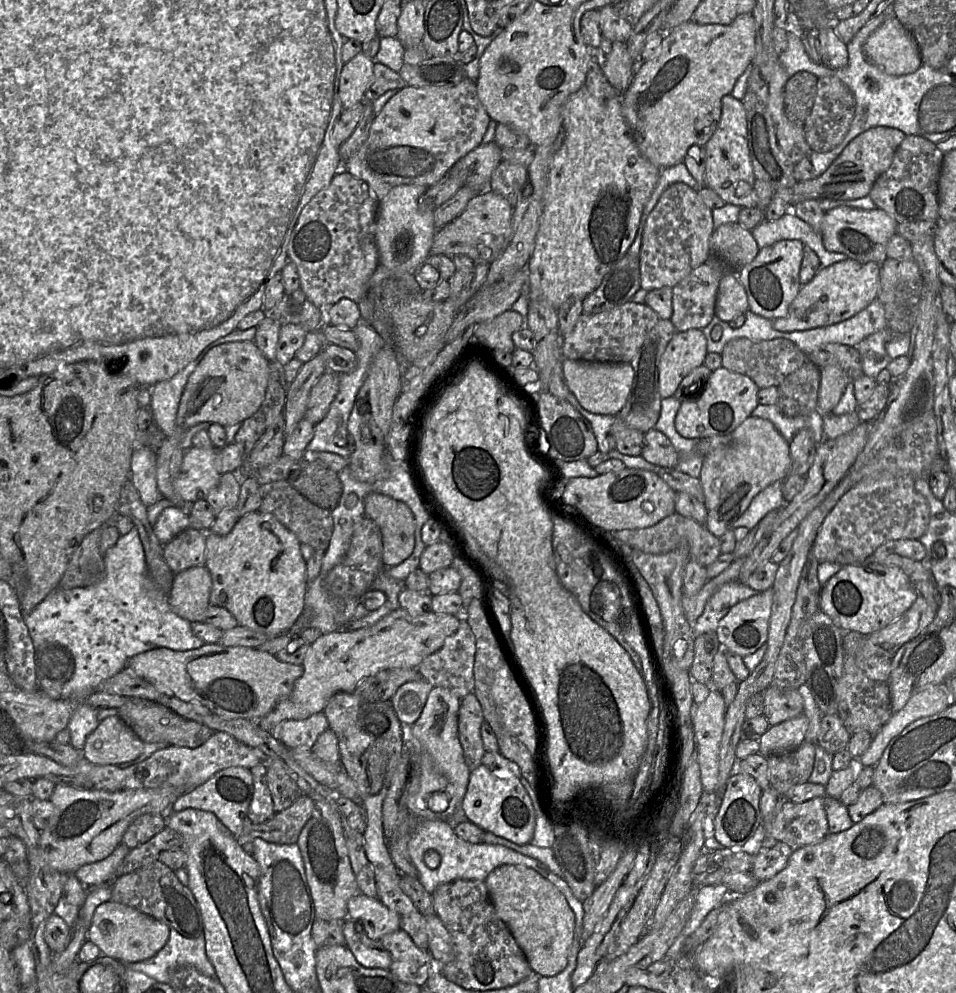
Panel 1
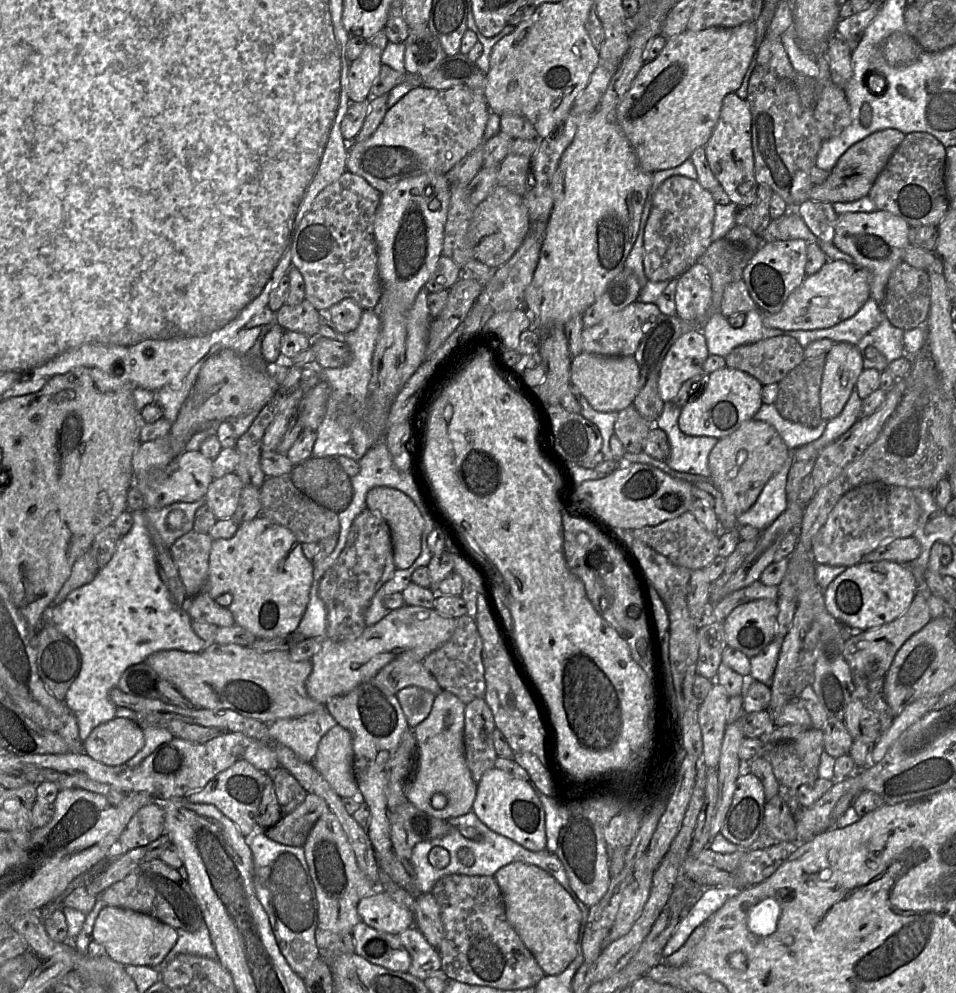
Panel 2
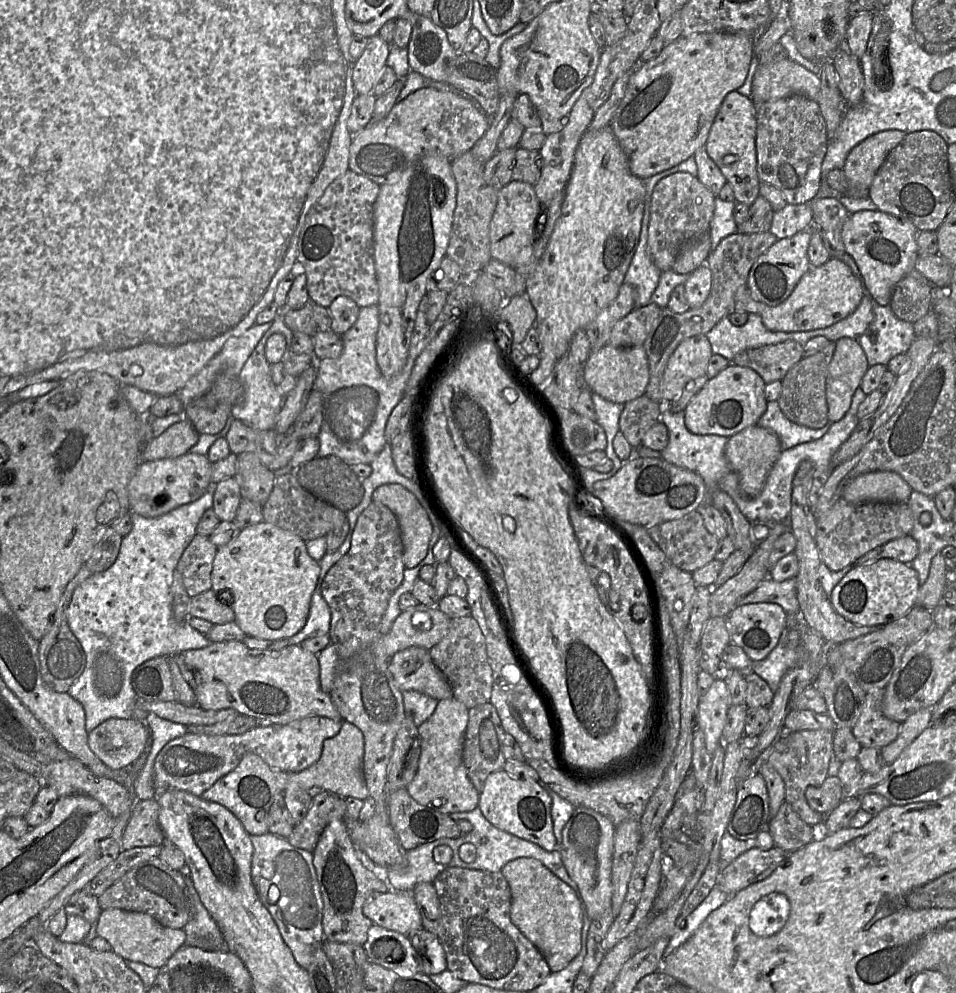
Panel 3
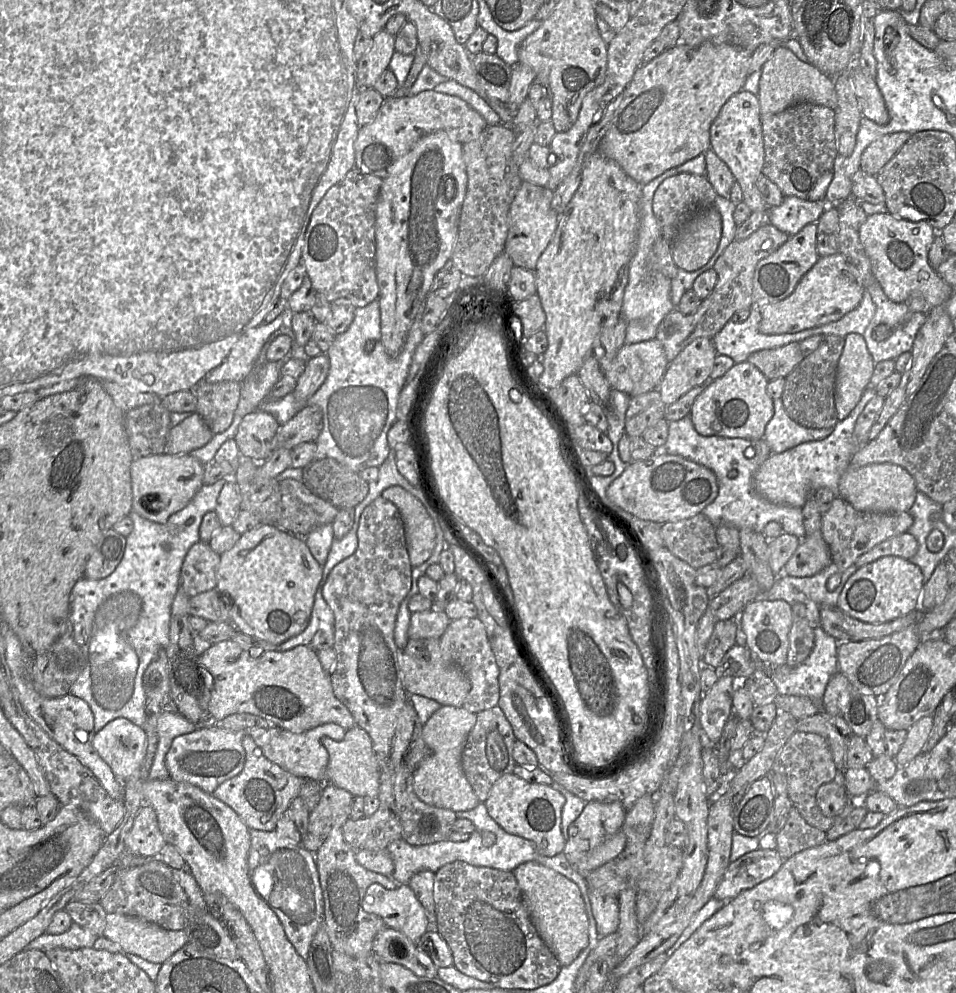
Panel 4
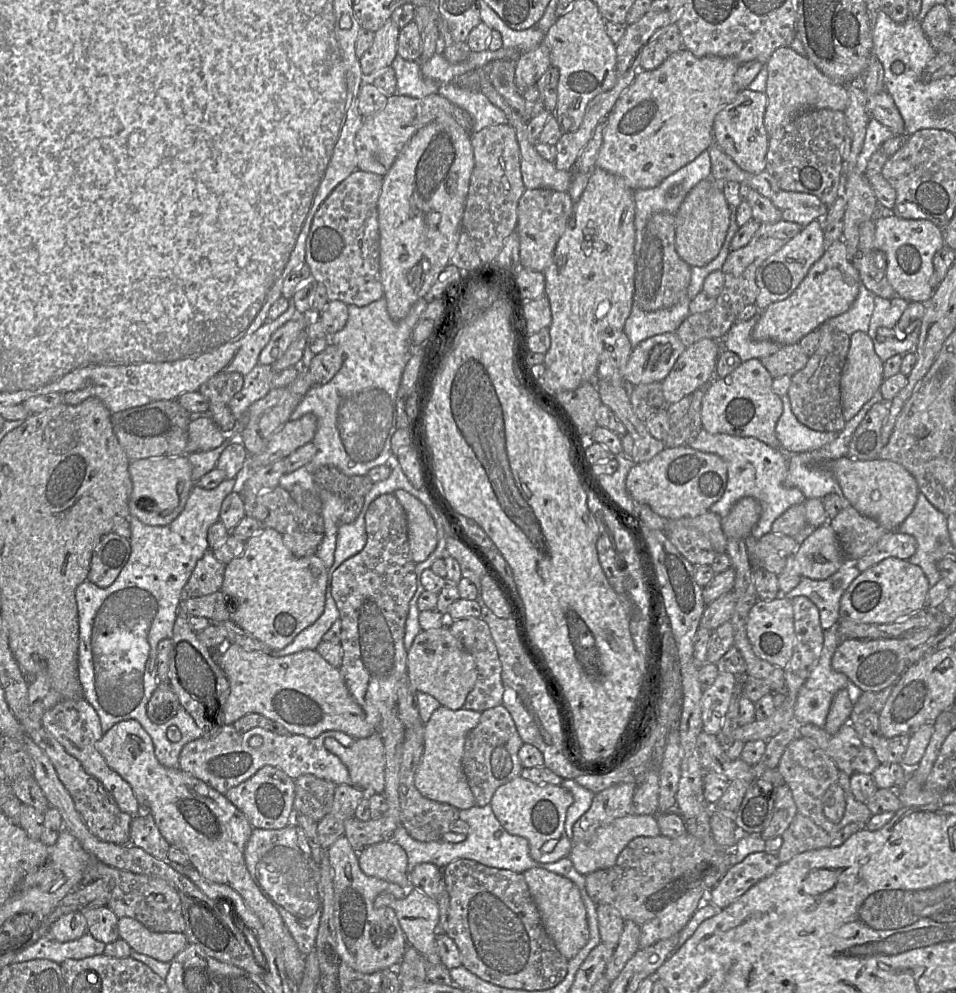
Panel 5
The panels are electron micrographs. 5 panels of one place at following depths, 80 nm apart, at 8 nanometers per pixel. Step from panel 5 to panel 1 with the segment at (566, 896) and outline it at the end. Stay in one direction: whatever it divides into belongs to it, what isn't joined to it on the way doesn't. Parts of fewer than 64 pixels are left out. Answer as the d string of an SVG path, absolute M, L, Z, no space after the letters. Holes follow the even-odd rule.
M516 865L497 867L484 883L496 915L509 928L531 969L546 977L562 972L574 937L575 914L560 890L535 870Z

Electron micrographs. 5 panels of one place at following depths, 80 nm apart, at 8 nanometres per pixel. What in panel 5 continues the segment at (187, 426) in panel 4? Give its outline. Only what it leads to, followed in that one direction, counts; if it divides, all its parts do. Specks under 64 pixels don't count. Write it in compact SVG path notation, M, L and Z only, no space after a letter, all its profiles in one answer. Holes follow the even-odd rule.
M192 414L194 418L190 421L187 429L186 453L195 453L220 447L226 441L226 433L223 432L208 414Z

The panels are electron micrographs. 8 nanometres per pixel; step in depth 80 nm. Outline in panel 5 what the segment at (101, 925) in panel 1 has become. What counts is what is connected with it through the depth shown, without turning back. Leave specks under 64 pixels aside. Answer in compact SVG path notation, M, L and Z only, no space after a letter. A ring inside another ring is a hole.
M130 917L119 918L118 932L132 950L161 962L171 962L188 944L184 933L154 932Z

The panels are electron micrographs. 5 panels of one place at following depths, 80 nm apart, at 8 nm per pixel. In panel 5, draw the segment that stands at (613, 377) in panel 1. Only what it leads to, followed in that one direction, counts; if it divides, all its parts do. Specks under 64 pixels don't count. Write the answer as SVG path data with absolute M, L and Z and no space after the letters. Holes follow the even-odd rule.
M675 332L650 337L632 349L623 369L623 380L629 386L662 382L687 347Z

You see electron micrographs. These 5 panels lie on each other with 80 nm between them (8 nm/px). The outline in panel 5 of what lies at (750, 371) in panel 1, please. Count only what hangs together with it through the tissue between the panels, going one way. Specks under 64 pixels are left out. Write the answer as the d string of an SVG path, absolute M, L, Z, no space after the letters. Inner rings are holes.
M799 343L782 346L777 352L760 359L763 366L773 378L783 375L792 376L807 363L809 356L805 354Z

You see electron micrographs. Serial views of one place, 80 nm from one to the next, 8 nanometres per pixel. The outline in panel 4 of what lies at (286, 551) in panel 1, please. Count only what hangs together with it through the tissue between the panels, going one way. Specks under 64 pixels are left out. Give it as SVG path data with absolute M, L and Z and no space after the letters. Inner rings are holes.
M259 524L220 555L215 589L219 600L222 593L230 594L225 596L231 600L229 621L237 630L278 645L307 627L322 573L304 537Z

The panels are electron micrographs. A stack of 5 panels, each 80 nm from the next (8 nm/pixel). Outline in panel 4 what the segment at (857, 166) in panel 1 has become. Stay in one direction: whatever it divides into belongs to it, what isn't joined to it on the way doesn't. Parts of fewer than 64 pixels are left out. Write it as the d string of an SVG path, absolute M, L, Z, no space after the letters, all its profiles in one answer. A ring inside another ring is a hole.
M907 132L886 134L872 142L862 153L860 170L876 176L911 137Z

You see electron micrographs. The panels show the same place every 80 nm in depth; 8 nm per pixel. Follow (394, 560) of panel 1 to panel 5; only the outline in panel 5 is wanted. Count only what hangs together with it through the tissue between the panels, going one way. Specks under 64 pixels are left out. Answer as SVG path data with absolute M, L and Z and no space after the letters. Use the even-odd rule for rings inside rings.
M397 489L393 494L406 513L408 543L413 560L415 563L421 563L437 546L438 533L435 522L418 498L402 489Z

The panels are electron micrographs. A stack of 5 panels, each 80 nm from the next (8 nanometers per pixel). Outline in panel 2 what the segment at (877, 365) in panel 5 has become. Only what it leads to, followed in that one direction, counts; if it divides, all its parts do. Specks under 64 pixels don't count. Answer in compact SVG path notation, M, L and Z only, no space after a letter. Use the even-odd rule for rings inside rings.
M834 342L827 353L821 380L822 419L828 422L842 412L863 370L863 360L856 345Z

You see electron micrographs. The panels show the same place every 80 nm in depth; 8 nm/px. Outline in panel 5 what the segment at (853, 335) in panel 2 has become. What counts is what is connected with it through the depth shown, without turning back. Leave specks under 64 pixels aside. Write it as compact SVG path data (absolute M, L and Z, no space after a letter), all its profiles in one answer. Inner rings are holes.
M860 281L859 294L852 306L843 314L826 320L824 324L832 325L848 335L856 331L867 332L875 308L875 296Z

